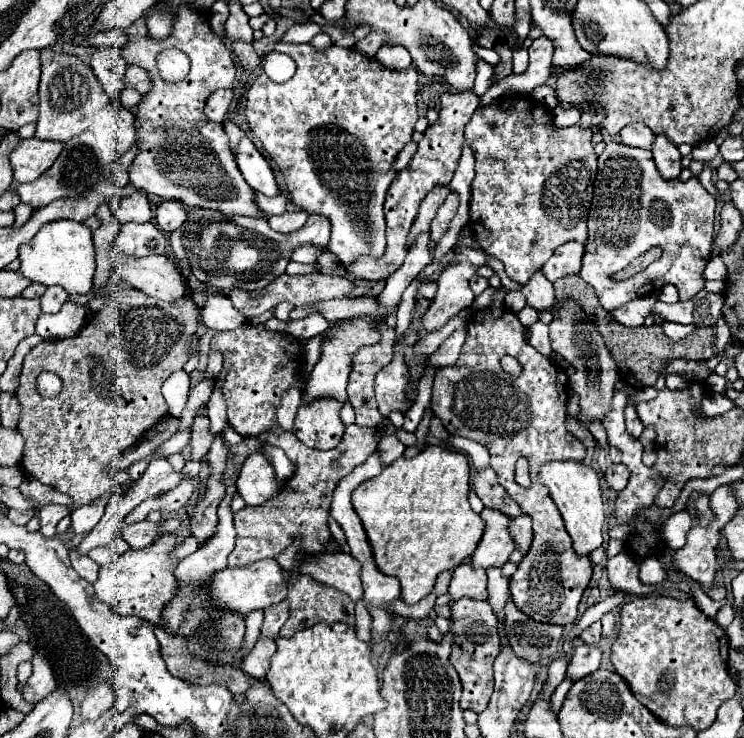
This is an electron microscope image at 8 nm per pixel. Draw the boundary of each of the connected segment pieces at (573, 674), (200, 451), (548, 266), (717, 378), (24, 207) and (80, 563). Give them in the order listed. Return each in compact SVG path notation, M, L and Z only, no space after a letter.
M579 645L573 651L573 657L569 661L567 677L577 681L577 679L597 671L599 663L601 663L601 649L597 645Z
M197 417L191 427L191 459L201 461L213 443L215 435L209 431L209 419L207 417Z
M565 243L557 247L557 251L551 255L551 259L541 267L541 273L555 283L557 279L565 275L575 275L581 269L581 257L583 257L583 245L579 243Z
M711 373L711 375L707 377L707 385L709 385L715 393L725 393L725 391L727 391L727 379L721 377L721 375L717 375L717 373Z
M20 202L17 207L14 209L15 211L15 221L12 225L14 229L18 229L21 226L23 226L29 219L31 213L32 213L32 207L28 203L22 203Z
M69 549L69 553L71 553L71 565L73 565L73 569L75 569L85 581L93 583L93 581L97 579L97 575L99 575L99 565L97 565L91 557L79 555L75 549Z

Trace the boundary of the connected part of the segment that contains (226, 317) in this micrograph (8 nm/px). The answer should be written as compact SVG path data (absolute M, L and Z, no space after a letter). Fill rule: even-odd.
M211 295L201 309L201 323L215 331L229 331L243 325L247 317L233 307L225 295Z

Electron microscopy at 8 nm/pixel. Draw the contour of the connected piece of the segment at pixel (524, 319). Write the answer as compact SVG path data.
M525 305L519 313L517 313L517 317L519 317L519 321L521 321L524 327L529 327L531 323L535 323L539 319L539 313L533 309L533 307L529 307L529 305Z

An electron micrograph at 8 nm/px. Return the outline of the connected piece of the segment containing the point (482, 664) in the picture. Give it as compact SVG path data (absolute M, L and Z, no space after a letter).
M459 599L451 605L455 619L455 643L451 653L451 663L457 669L463 685L461 707L471 709L475 713L485 711L489 703L489 695L493 693L493 661L499 653L499 623L487 601Z

